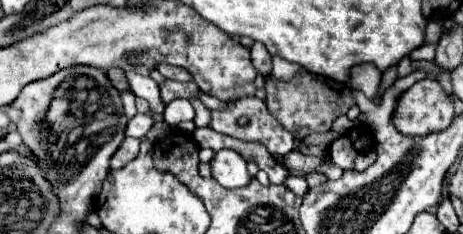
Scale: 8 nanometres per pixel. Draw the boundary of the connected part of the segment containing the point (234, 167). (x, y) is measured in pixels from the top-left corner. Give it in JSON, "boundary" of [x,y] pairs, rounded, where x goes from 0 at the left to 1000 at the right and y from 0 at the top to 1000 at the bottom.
{"boundary":[[[505,641],[467,650],[454,709],[458,709],[458,752],[484,803],[523,803],[544,769],[544,752],[531,726],[527,675]]]}

